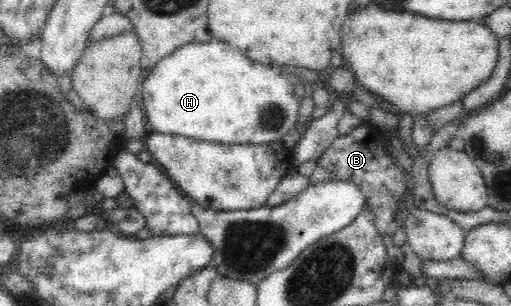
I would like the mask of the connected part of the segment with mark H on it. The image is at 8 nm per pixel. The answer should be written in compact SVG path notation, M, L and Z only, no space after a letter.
M213 37L203 43L188 43L177 47L173 53L161 58L155 67L149 69L141 86L145 117L153 131L231 145L281 140L293 130L300 105L295 99L292 78L278 69L269 69L247 59L239 49Z

